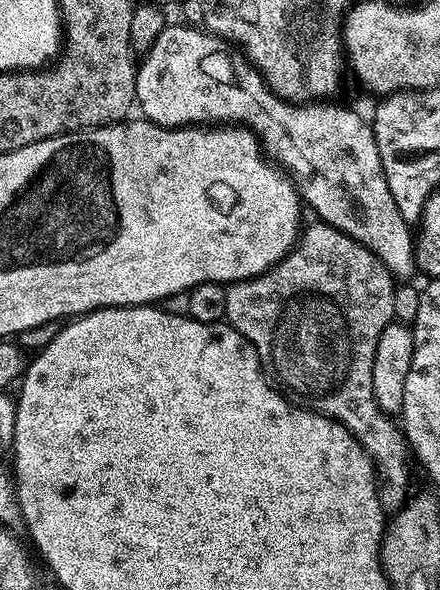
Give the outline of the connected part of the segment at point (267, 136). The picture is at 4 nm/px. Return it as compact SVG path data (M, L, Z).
M185 23L166 26L155 44L147 48L137 65L136 97L141 115L161 128L189 128L191 126L241 126L257 137L261 151L285 175L294 181L301 203L315 212L323 224L331 224L372 249L386 263L395 278L410 278L416 272L414 259L415 237L411 225L400 214L392 190L388 190L386 175L380 162L374 130L369 119L350 108L340 108L334 102L292 104L281 100L267 87L266 81L252 67L235 45L221 40L213 33Z

